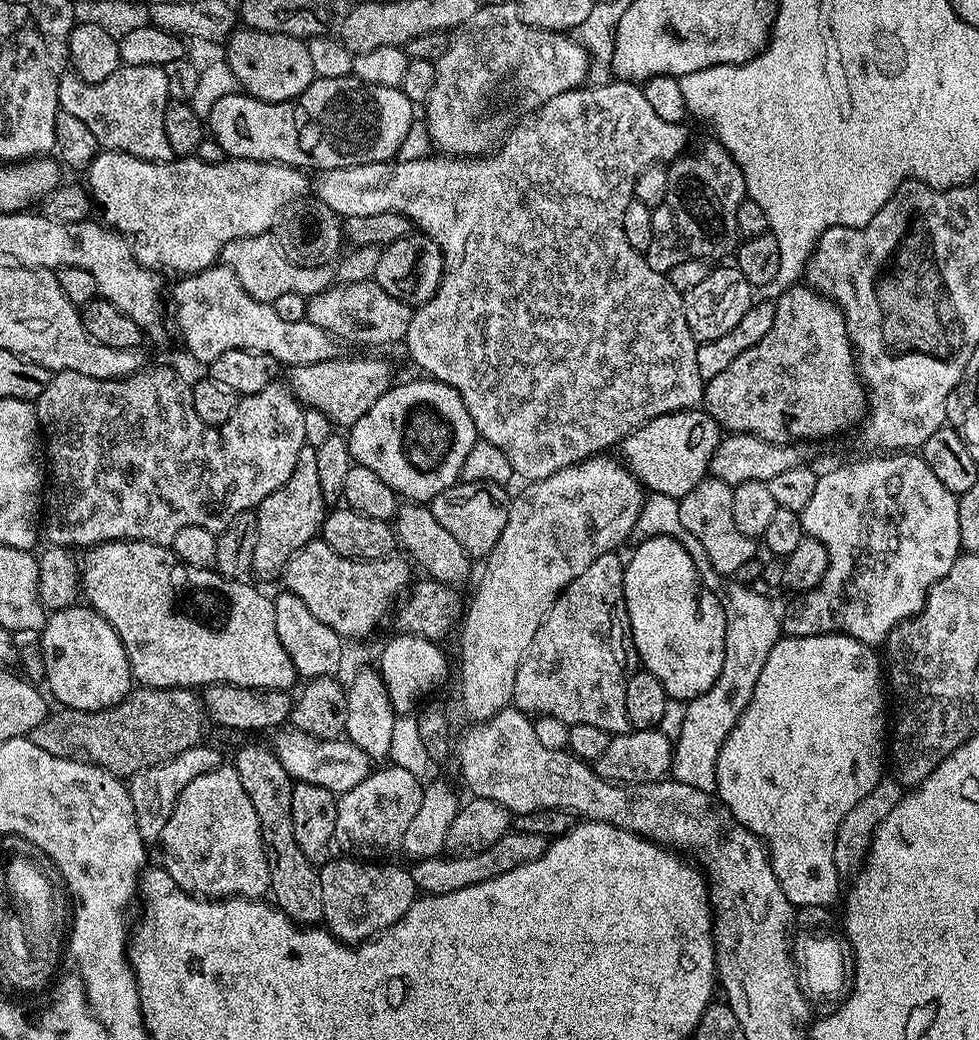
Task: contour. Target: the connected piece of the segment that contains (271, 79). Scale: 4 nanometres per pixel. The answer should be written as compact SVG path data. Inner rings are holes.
M244 28L228 37L226 47L228 47L226 63L234 74L237 85L255 100L265 100L271 104L287 104L303 97L312 81L317 79L307 43L298 38Z

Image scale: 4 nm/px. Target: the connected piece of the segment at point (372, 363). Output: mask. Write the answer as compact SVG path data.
M356 356L353 360L323 360L313 364L294 364L287 369L286 383L290 391L300 401L305 409L313 408L326 418L330 418L333 425L351 426L386 394L394 383L392 368L384 360L375 360L372 356Z

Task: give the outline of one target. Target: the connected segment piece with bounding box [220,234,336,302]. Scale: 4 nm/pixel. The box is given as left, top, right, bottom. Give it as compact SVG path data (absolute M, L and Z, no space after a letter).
M272 234L238 238L222 249L220 260L227 268L234 270L234 274L238 278L242 290L246 290L246 294L250 294L255 300L265 302L271 302L282 294L302 294L311 298L317 296L325 288L331 288L336 280L336 269L332 264L307 268L290 262L290 258L286 258L275 235Z

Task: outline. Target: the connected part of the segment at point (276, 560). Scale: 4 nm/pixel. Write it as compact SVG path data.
M315 448L298 450L298 462L294 462L294 474L274 494L262 498L255 508L258 522L258 546L254 546L252 572L260 576L279 577L292 555L303 544L317 539L326 515L322 485L318 482L318 454Z

